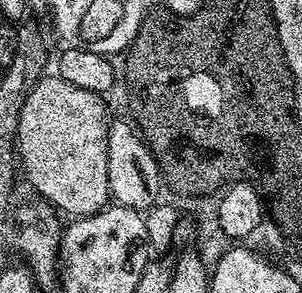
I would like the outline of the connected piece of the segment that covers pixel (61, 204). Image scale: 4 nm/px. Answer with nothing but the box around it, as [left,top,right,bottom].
[18,75,111,219]

